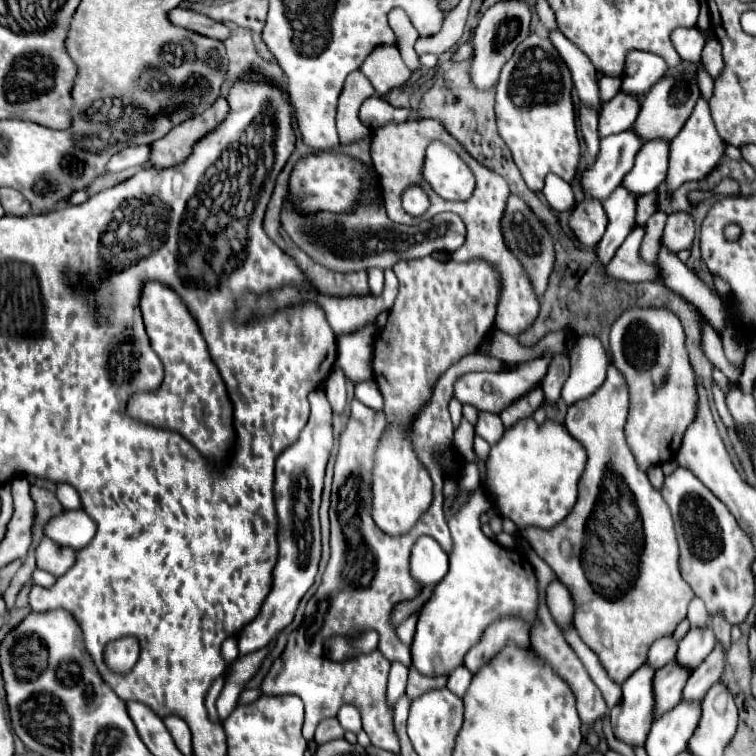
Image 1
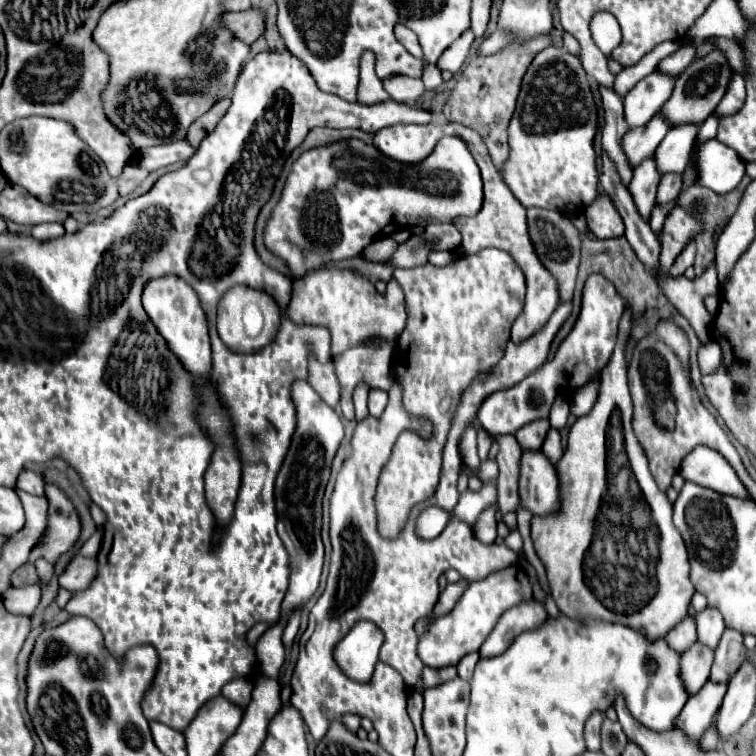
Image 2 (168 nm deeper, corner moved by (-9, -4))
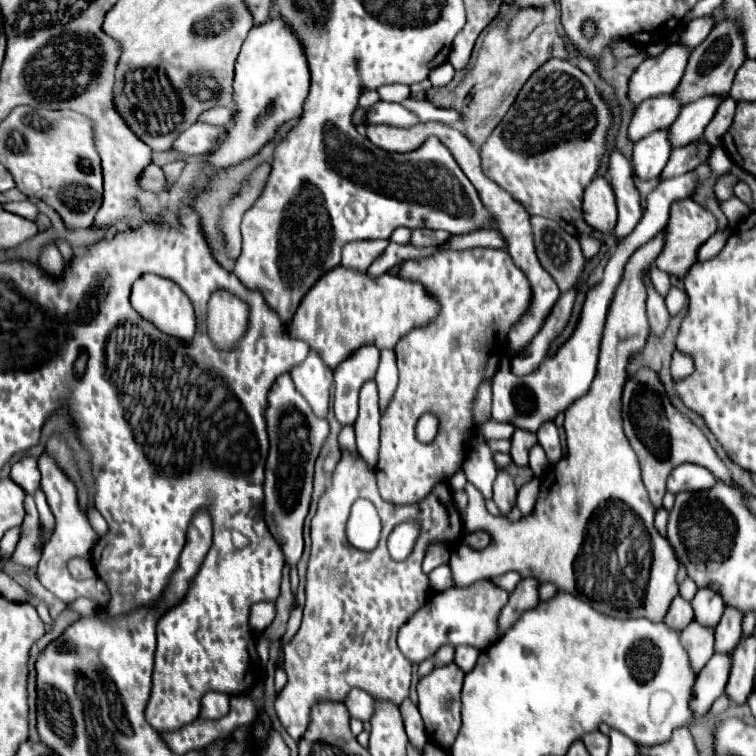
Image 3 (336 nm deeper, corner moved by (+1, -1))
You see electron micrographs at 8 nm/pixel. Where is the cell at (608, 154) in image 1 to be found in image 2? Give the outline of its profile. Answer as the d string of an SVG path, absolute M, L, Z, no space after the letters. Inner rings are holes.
M660 112L646 126L636 128L636 130L630 128L622 140L622 148L624 148L630 164L638 166L644 158L652 156L656 152L658 144L664 140L668 130L670 130L670 122Z

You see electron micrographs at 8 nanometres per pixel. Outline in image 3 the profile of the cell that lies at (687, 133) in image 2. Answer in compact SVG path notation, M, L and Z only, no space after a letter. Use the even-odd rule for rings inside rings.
M704 97L690 105L684 105L678 119L668 127L668 141L676 147L686 147L688 143L694 143L702 137L704 127L712 119L716 107L722 99L718 97Z

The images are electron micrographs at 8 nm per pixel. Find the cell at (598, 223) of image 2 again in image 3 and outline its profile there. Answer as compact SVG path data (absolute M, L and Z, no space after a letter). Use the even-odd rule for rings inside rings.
M596 177L584 193L584 221L600 233L612 233L616 227L616 199L606 177Z

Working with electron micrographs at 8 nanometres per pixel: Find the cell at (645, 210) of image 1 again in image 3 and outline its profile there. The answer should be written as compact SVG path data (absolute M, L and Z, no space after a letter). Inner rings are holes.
M696 141L696 143L690 143L686 147L680 147L680 149L674 149L664 171L662 171L662 179L672 179L672 177L678 177L678 175L684 175L688 171L692 171L694 167L698 167L700 163L706 161L706 151L710 151L710 145L704 141Z

